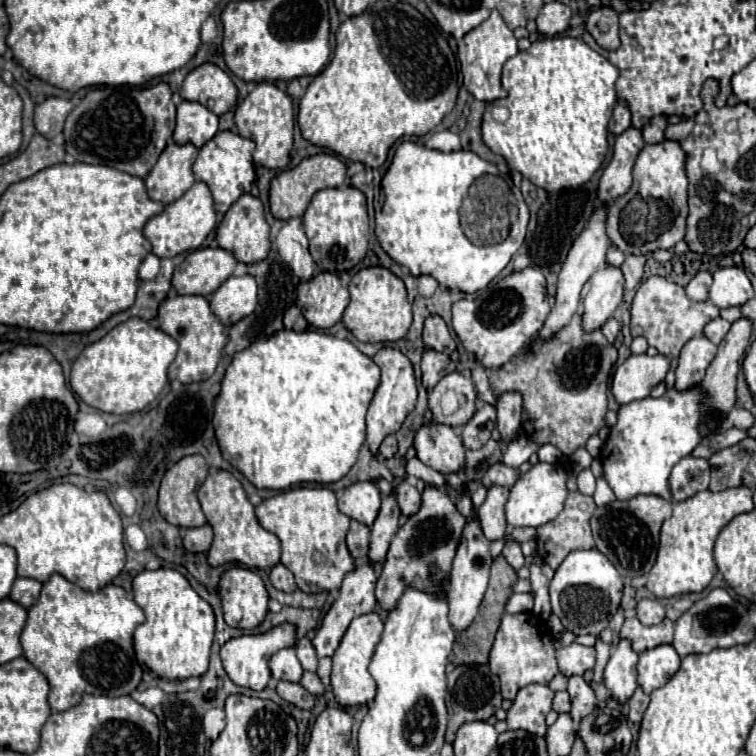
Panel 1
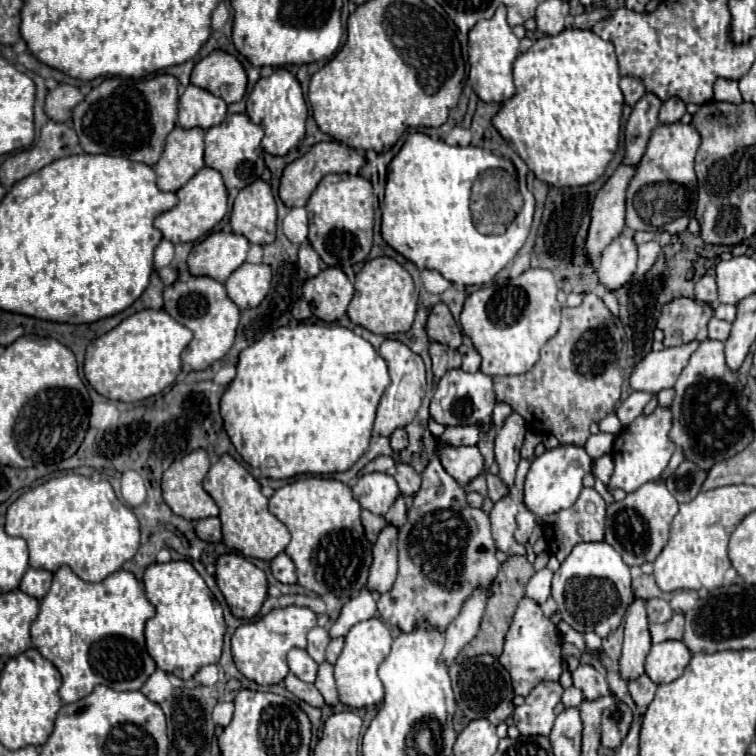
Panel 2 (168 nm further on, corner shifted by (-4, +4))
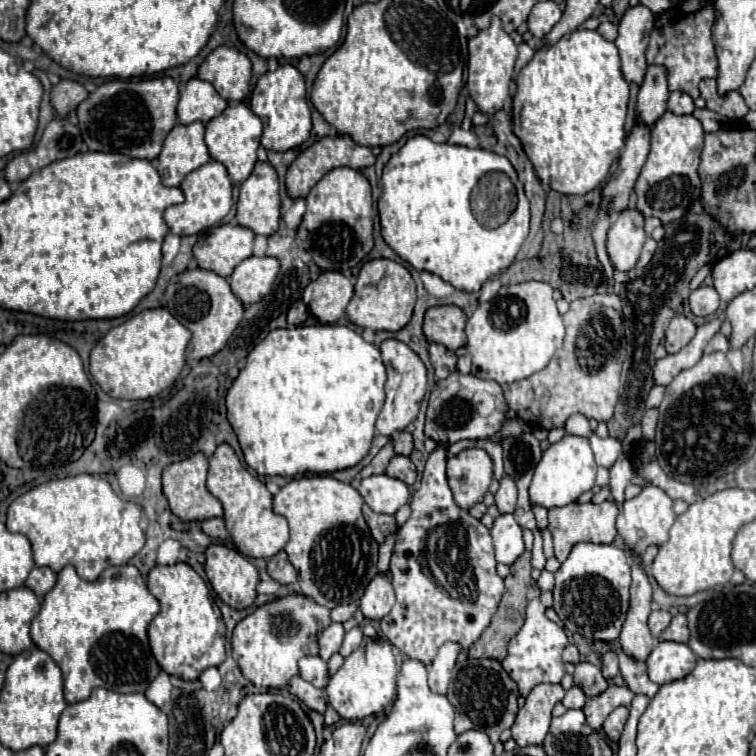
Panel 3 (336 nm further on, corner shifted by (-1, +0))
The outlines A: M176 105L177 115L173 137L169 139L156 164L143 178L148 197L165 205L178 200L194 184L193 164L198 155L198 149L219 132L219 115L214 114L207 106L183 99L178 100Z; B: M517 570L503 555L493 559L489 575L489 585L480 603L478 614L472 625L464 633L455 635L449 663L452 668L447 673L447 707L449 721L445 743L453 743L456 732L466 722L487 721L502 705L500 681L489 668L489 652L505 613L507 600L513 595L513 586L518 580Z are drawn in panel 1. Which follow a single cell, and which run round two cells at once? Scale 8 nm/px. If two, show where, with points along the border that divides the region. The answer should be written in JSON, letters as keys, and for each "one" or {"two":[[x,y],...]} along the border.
{"A":{"two":[[171,138],[177,143],[189,141],[197,149]]},"B":{"two":[[488,665],[460,664],[452,667]]}}

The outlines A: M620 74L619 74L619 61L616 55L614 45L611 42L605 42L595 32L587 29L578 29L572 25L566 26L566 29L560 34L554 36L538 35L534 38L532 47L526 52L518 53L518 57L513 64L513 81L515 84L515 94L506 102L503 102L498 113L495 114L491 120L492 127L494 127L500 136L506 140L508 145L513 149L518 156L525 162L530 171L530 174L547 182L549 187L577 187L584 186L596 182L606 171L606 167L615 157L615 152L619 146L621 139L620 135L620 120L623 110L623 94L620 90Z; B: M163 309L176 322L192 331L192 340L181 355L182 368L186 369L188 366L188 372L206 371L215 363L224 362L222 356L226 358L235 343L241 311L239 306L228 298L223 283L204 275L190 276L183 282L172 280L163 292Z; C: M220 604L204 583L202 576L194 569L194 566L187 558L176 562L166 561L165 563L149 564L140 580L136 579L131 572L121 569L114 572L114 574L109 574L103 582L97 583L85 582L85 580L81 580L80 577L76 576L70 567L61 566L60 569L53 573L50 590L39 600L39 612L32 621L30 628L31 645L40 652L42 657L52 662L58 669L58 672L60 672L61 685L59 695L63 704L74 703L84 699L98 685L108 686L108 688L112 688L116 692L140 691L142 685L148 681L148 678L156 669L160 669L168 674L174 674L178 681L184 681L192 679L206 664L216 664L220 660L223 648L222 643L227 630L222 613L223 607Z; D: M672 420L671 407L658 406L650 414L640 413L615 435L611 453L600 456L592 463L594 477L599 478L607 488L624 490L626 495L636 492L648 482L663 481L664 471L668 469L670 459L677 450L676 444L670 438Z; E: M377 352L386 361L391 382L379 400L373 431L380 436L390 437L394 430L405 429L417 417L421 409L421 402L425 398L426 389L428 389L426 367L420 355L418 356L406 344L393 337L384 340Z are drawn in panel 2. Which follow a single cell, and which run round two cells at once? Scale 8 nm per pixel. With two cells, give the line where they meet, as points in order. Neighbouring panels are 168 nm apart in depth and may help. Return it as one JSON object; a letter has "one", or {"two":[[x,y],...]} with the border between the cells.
{"A":"one","B":"one","C":{"two":[[140,580],[145,595],[154,608],[154,614],[144,625],[144,645],[157,668]]},"D":{"two":[[610,454],[613,470],[607,485]]},"E":"one"}

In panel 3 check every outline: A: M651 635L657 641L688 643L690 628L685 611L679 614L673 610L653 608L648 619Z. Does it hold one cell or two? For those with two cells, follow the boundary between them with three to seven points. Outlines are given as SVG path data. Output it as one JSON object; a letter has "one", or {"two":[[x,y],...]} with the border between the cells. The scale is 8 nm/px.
{"A":{"two":[[673,612],[668,625],[657,639]]}}

